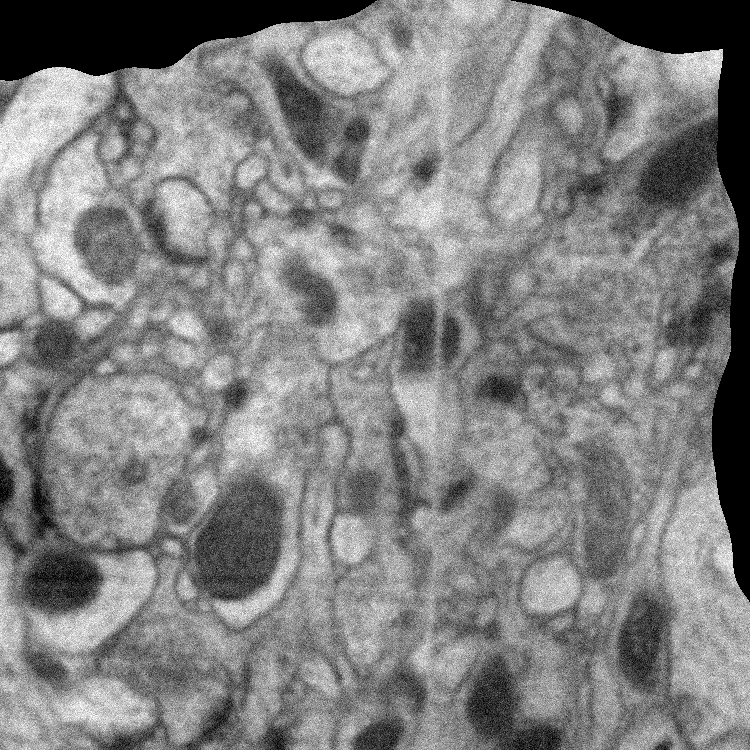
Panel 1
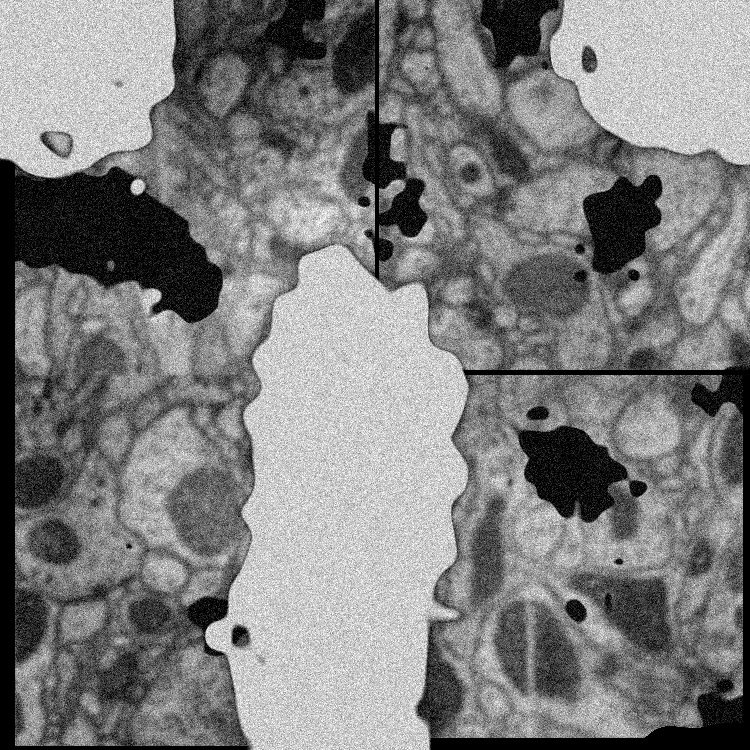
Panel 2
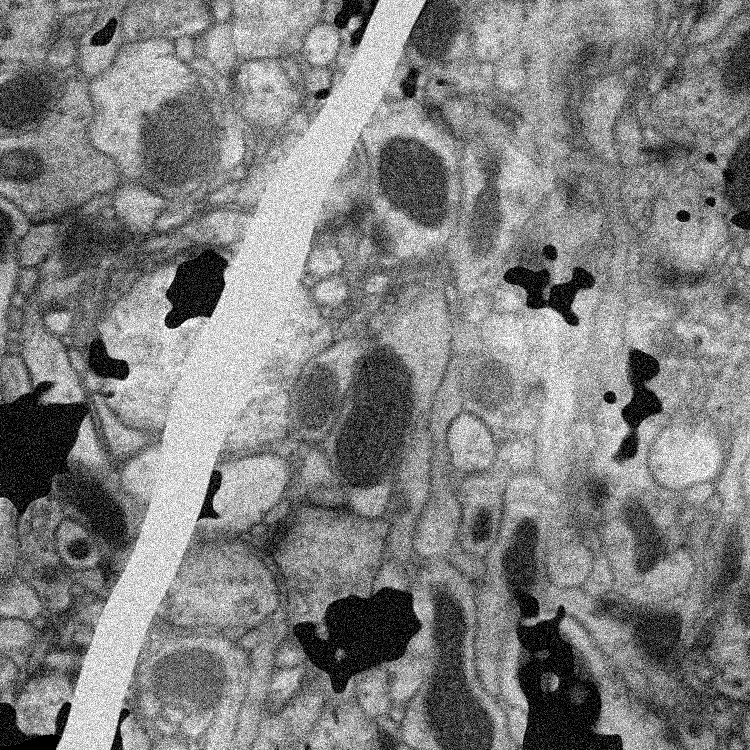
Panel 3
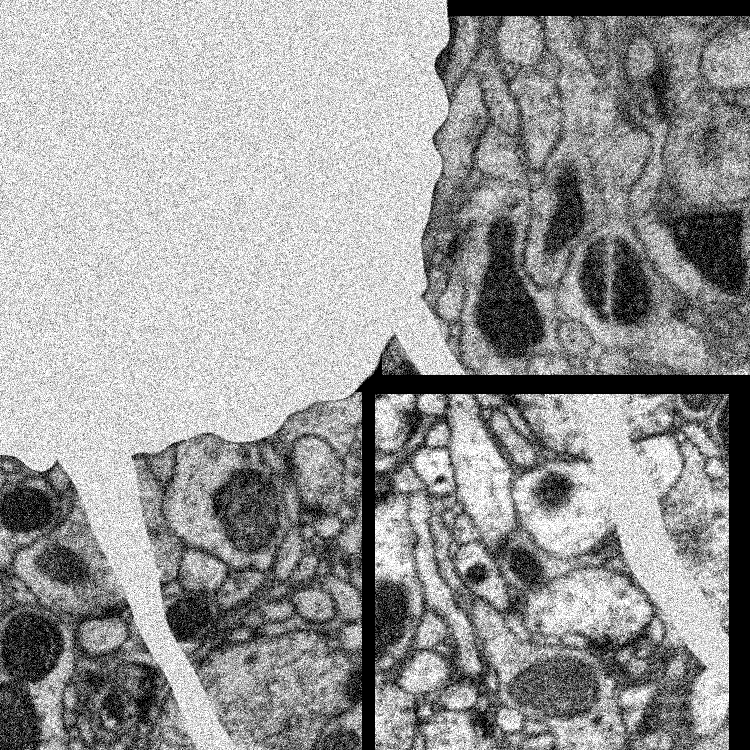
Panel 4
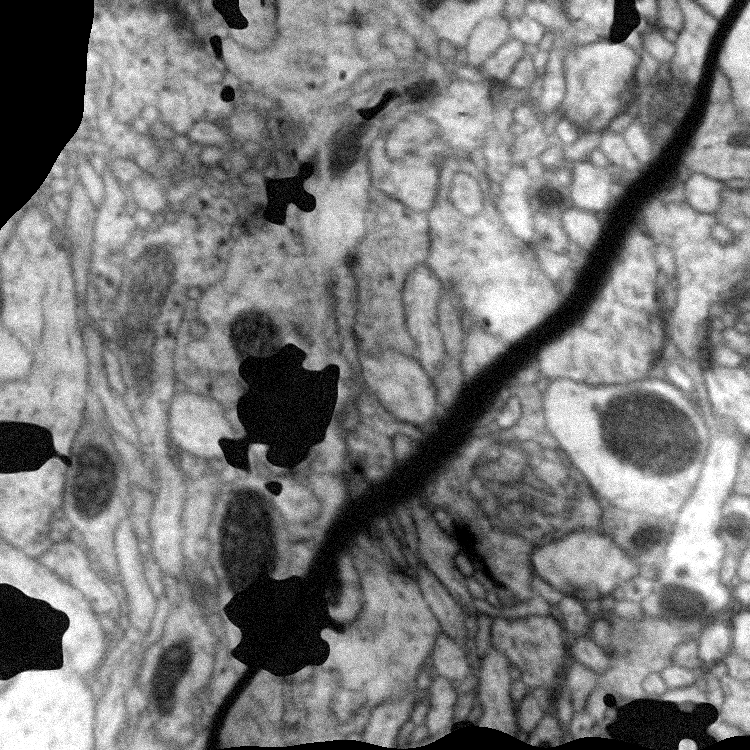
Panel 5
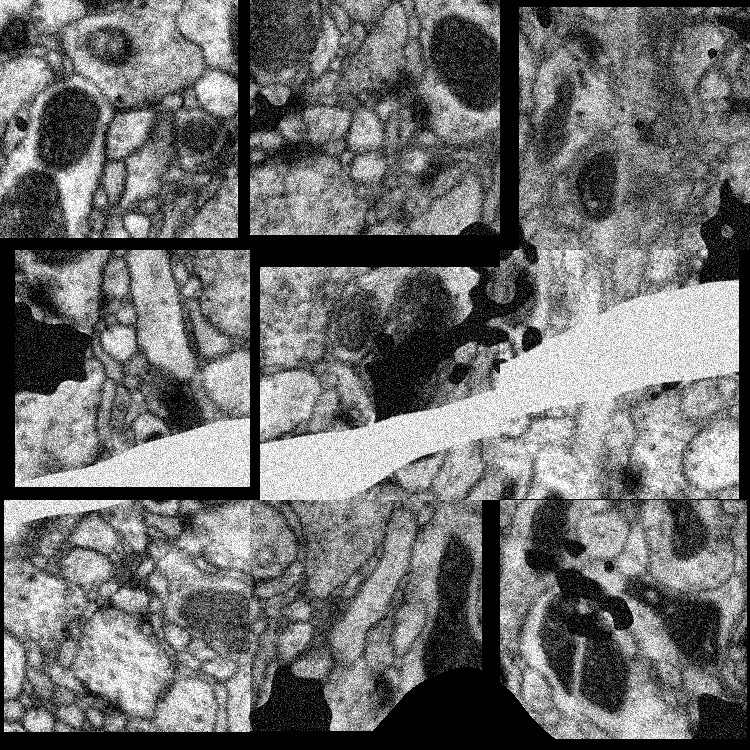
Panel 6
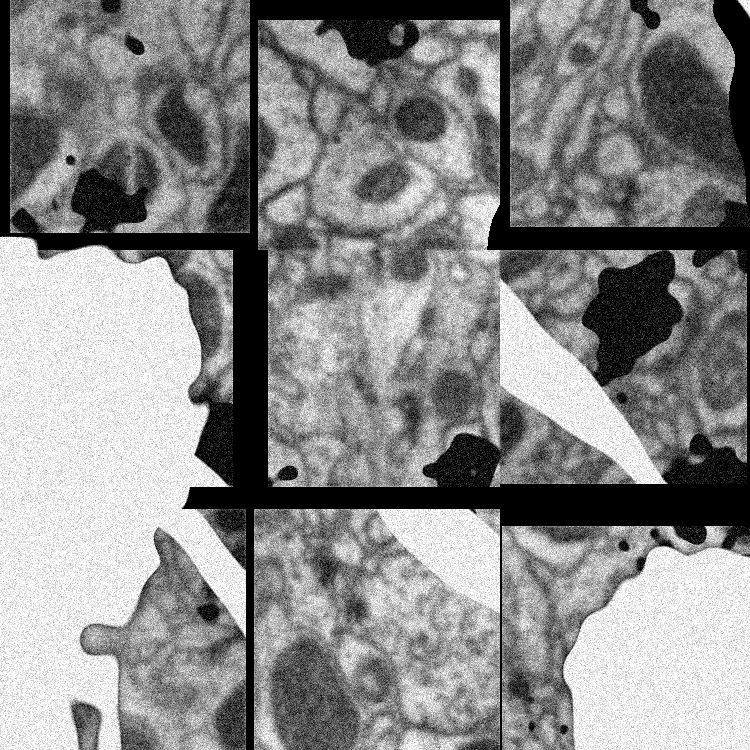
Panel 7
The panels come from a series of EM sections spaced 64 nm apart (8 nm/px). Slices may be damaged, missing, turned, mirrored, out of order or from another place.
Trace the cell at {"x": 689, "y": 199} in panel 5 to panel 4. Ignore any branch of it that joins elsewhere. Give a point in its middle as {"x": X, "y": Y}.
{"x": 96, "y": 637}

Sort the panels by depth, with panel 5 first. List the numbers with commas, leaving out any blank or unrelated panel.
5, 1, 7, 4, 2, 6, 3

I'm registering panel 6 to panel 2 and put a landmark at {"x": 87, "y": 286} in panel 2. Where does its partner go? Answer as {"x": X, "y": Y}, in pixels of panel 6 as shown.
{"x": 536, "y": 217}

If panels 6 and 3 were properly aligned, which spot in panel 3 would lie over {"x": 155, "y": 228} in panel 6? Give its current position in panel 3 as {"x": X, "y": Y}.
{"x": 76, "y": 322}

